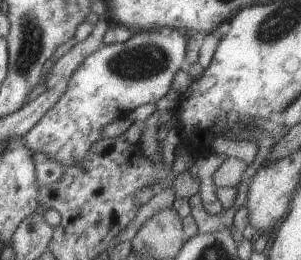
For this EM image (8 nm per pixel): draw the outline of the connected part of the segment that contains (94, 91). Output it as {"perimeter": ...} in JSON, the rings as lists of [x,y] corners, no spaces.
{"perimeter":[[[167,28],[142,31],[126,42],[105,45],[86,57],[80,68],[72,73],[66,93],[24,135],[24,145],[33,153],[44,153],[60,161],[64,167],[80,163],[91,151],[92,143],[102,138],[102,127],[127,117],[136,107],[156,104],[170,91],[177,72],[189,67],[186,46],[184,30],[169,31]]]}

